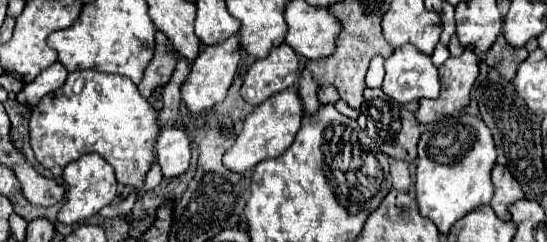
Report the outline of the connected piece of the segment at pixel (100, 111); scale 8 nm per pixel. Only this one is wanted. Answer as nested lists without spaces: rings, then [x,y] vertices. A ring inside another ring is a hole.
[[[74,71],[68,75],[66,83],[40,99],[40,103],[32,109],[30,115],[30,147],[38,159],[38,163],[46,169],[54,165],[64,167],[70,161],[80,159],[88,153],[98,153],[104,161],[114,167],[116,179],[124,185],[132,185],[140,189],[144,185],[144,175],[150,169],[154,159],[154,141],[158,137],[156,125],[158,111],[138,93],[138,87],[122,75],[108,75],[100,71]]]

